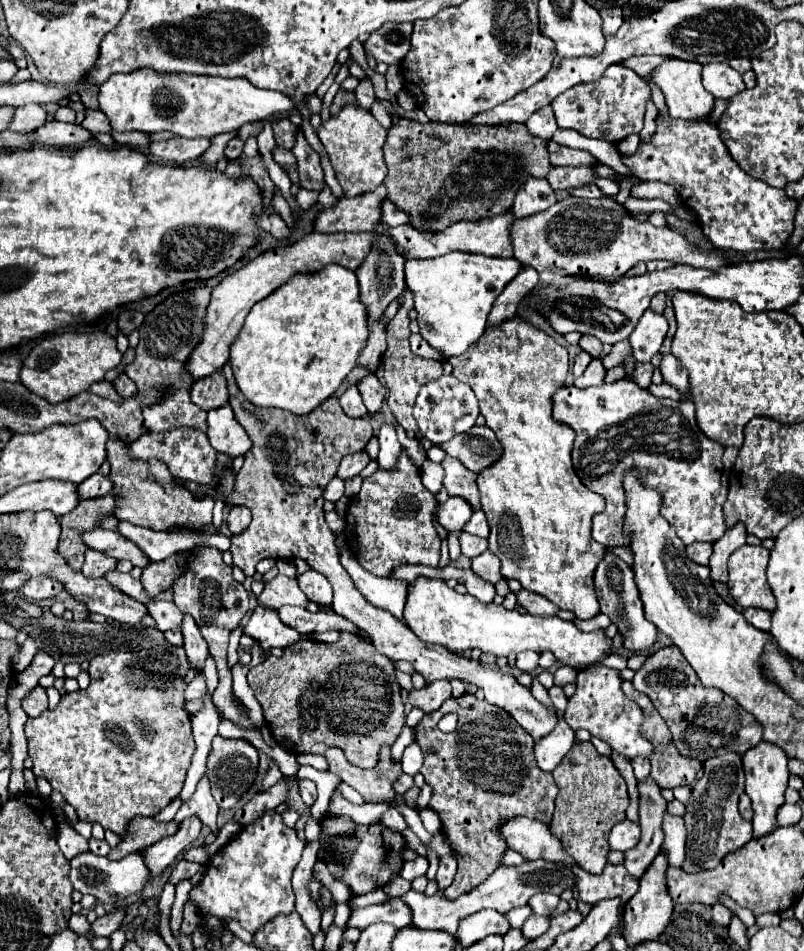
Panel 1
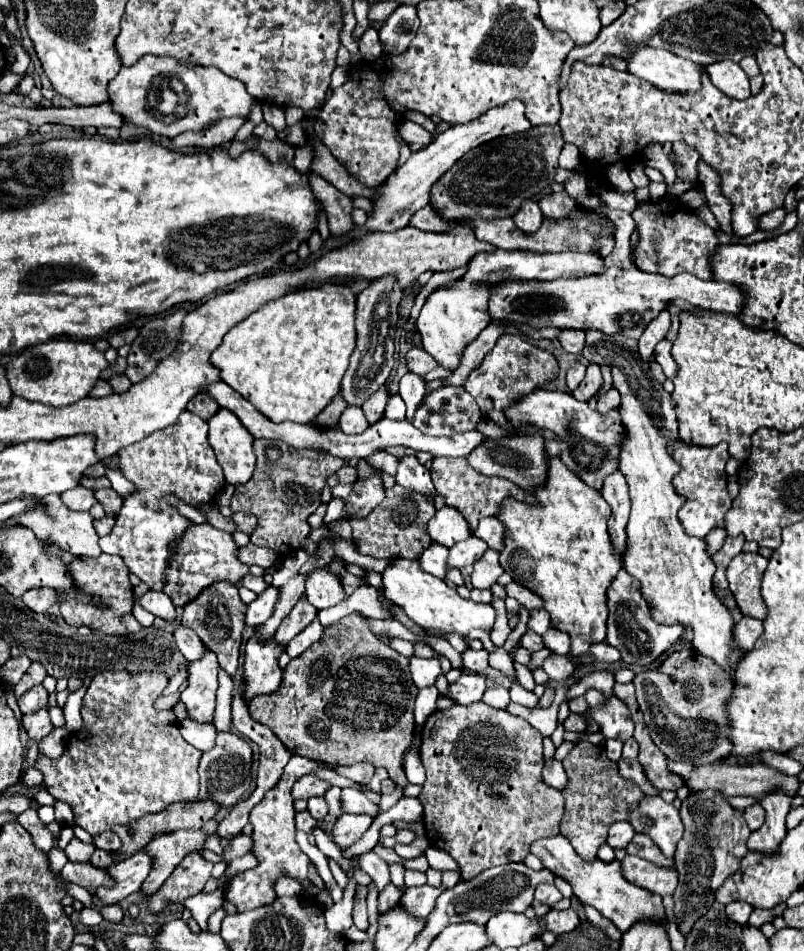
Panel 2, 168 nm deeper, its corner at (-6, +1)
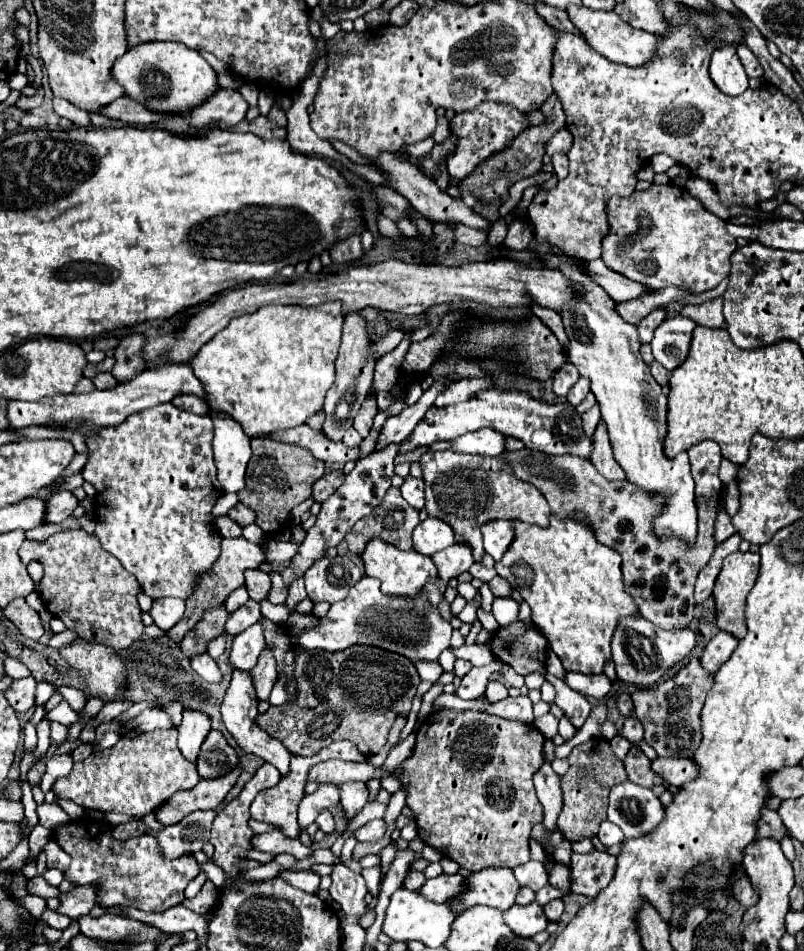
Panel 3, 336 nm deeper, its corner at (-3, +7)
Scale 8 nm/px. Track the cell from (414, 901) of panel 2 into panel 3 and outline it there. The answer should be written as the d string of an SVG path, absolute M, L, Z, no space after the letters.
M441 874L433 880L427 880L421 888L419 894L423 894L423 898L431 900L431 902L447 902L449 898L455 898L463 892L463 876L461 874Z

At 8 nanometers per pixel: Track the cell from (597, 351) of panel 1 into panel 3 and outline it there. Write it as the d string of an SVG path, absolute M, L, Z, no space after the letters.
M539 306L533 308L533 314L535 314L539 320L543 320L543 324L557 336L559 344L561 344L563 348L567 348L567 332L565 332L565 328L563 328L563 320L561 320L561 316L559 316L555 310L539 308Z

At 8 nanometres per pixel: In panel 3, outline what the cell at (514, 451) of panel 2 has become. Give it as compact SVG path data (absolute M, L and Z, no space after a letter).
M529 448L503 452L507 464L511 464L515 476L533 484L547 498L551 512L565 518L577 518L595 530L595 536L611 548L615 548L621 558L623 582L627 592L639 606L639 612L661 628L683 628L693 620L693 586L699 570L709 562L715 540L713 524L717 516L717 502L699 500L699 534L693 548L687 548L681 540L659 540L651 532L651 520L659 514L661 500L639 490L631 482L607 482L589 460L579 456L547 456Z

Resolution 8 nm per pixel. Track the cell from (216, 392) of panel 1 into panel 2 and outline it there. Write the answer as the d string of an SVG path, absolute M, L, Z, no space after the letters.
M196 394L196 396L188 402L186 410L192 412L192 414L196 414L196 416L200 416L202 420L210 420L210 418L216 414L218 404L216 404L212 398L206 398L206 394Z

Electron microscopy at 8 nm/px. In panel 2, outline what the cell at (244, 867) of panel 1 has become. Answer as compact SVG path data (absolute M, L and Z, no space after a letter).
M292 756L290 762L284 768L284 774L280 778L280 782L266 792L266 796L262 798L262 802L258 806L254 806L254 810L250 812L250 824L254 826L254 848L252 852L258 858L258 868L236 874L226 888L226 898L230 902L236 904L238 912L242 910L254 910L258 906L266 906L270 904L276 894L274 894L274 880L278 876L286 876L291 878L298 878L299 876L308 877L308 864L310 858L300 850L298 842L296 842L296 828L294 828L294 798L292 798L292 786L298 778L312 774L318 768L336 768L338 762L330 762L330 764L322 764L322 762L314 762L302 756Z

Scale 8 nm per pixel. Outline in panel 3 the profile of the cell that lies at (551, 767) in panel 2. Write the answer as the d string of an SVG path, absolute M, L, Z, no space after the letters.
M545 762L539 772L535 772L533 776L535 782L535 790L537 790L537 798L543 804L545 810L545 828L547 830L555 830L555 822L557 816L561 812L561 804L563 804L563 792L561 792L561 776L553 772L551 764Z

